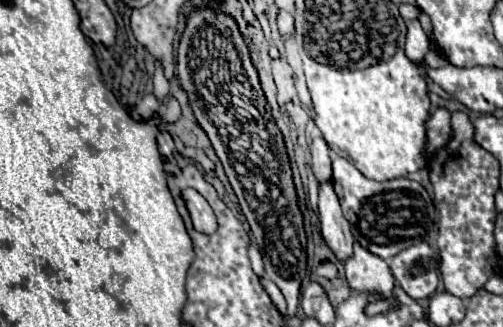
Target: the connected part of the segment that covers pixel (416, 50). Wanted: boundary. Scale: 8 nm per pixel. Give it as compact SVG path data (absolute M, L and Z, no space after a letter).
M418 20L408 22L408 34L406 34L406 46L404 52L410 60L420 60L428 52L428 36L424 34Z

